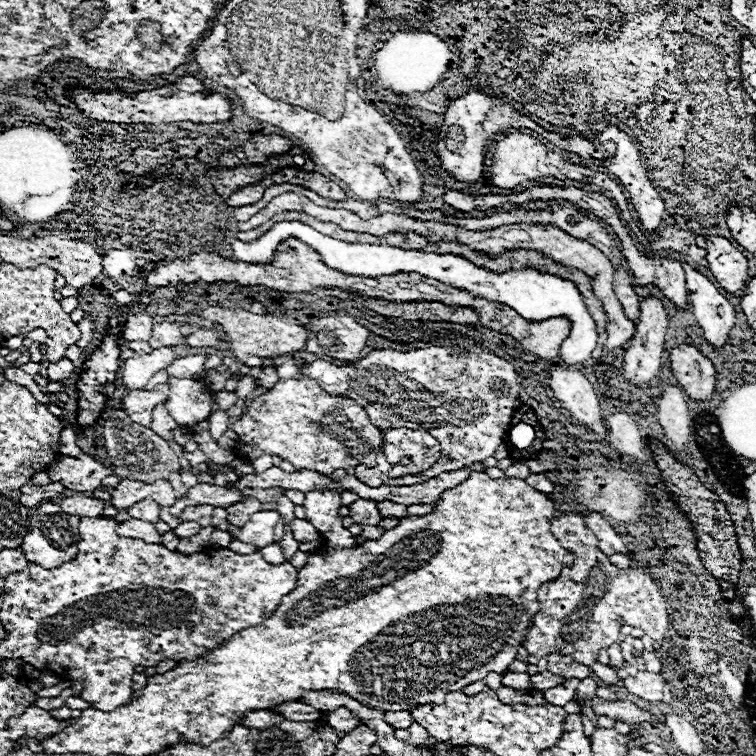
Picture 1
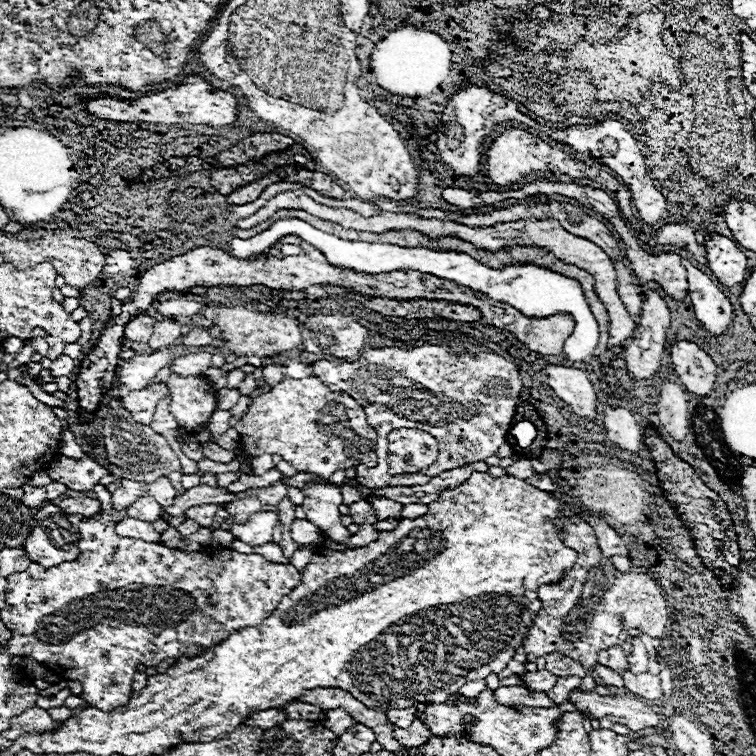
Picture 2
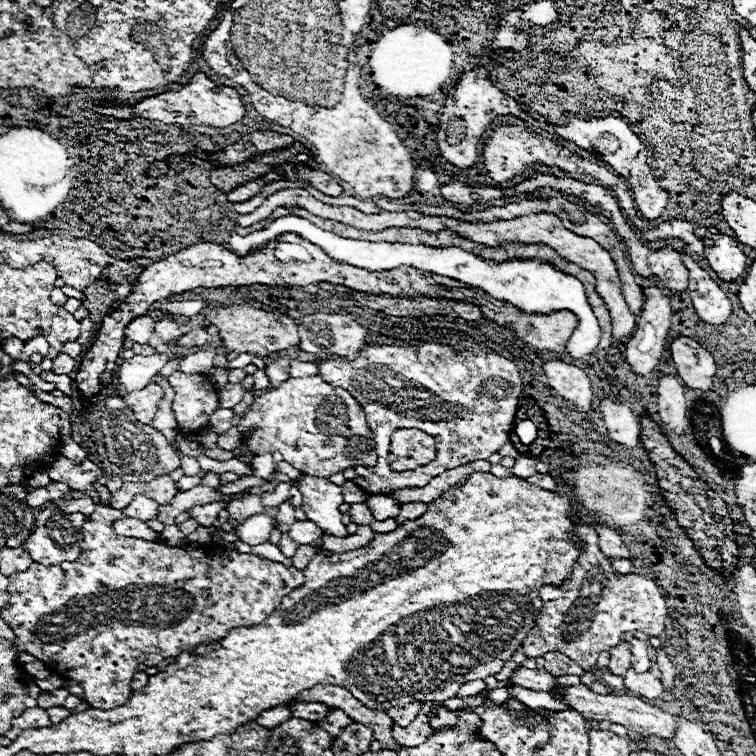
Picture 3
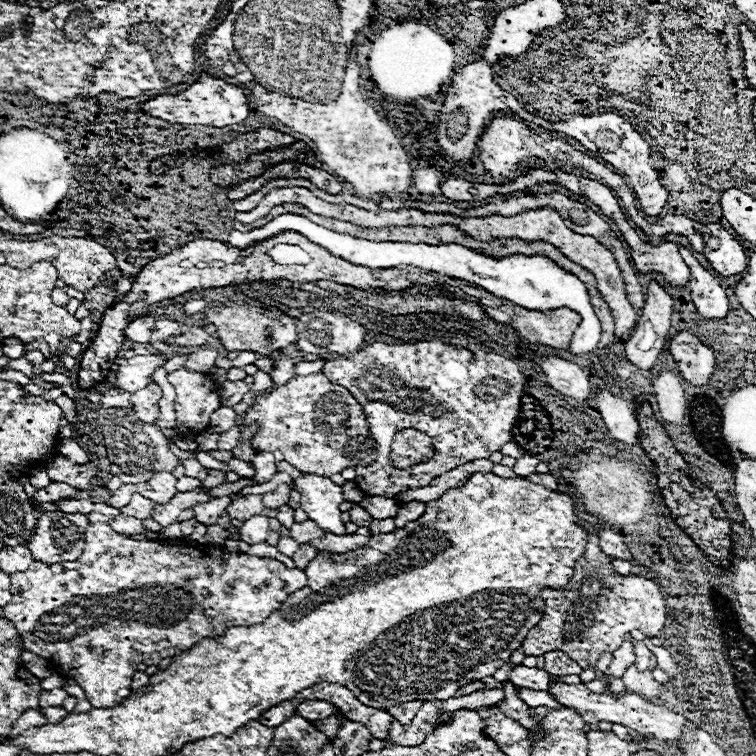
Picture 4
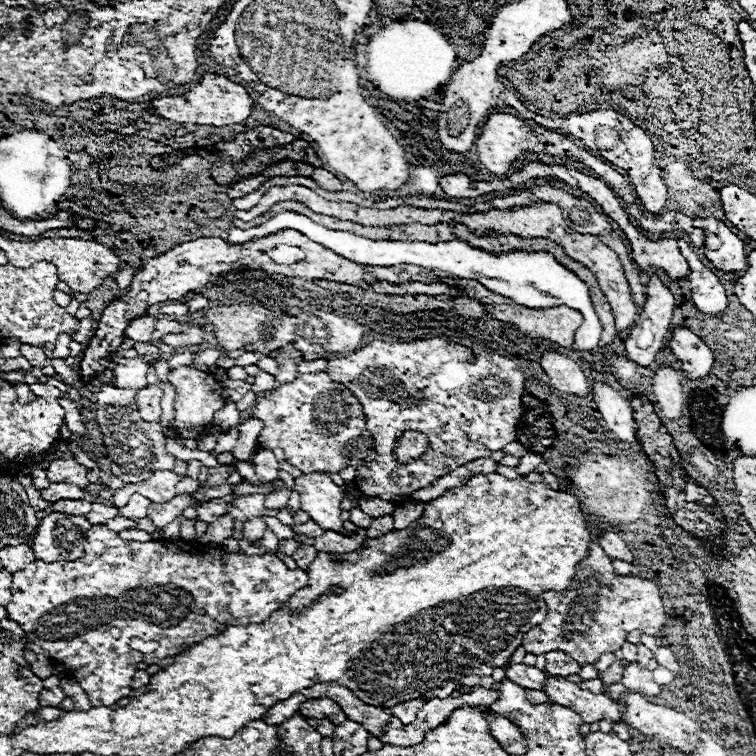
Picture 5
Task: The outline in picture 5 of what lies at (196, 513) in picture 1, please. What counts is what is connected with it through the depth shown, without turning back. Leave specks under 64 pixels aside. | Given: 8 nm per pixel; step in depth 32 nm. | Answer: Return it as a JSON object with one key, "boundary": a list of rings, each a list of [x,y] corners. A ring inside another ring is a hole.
{"boundary":[[[224,496],[224,498],[216,498],[216,500],[212,500],[204,506],[198,506],[196,508],[198,510],[198,520],[204,520],[206,524],[218,520],[220,516],[228,514],[228,504],[232,506],[232,500],[234,500],[232,496]]]}

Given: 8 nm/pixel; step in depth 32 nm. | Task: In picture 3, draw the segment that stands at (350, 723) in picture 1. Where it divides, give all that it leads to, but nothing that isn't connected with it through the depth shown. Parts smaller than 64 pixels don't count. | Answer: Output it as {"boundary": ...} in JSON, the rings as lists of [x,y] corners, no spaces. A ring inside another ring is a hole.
{"boundary":[[[332,710],[324,720],[316,722],[316,726],[320,726],[322,730],[326,730],[330,736],[336,736],[336,732],[340,732],[340,728],[344,728],[344,724],[352,722],[342,710]]]}

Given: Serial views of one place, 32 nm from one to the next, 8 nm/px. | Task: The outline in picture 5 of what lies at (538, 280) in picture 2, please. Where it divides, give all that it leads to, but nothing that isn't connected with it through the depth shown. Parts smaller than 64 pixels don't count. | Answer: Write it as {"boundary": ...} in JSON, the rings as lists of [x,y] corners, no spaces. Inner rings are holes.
{"boundary":[[[284,210],[276,216],[272,216],[268,222],[254,226],[250,230],[240,230],[236,226],[230,228],[230,240],[232,244],[244,244],[244,240],[252,240],[256,236],[268,236],[268,232],[278,232],[280,228],[296,228],[298,232],[304,232],[310,240],[316,240],[318,244],[324,244],[326,248],[332,248],[336,254],[356,262],[356,264],[368,264],[368,266],[398,266],[398,264],[416,264],[424,270],[440,270],[448,272],[450,276],[462,276],[468,280],[480,280],[486,288],[492,288],[492,292],[500,292],[502,296],[508,296],[516,300],[518,304],[524,304],[528,308],[552,308],[552,306],[568,306],[578,312],[582,312],[584,322],[580,326],[580,332],[574,334],[574,350],[594,350],[600,342],[602,324],[596,316],[588,284],[580,280],[572,270],[558,264],[556,258],[546,252],[486,252],[482,248],[474,248],[466,244],[464,240],[450,240],[450,242],[402,242],[402,240],[370,240],[352,232],[344,230],[330,230],[322,224],[316,224],[304,214],[296,214],[290,210]]]}

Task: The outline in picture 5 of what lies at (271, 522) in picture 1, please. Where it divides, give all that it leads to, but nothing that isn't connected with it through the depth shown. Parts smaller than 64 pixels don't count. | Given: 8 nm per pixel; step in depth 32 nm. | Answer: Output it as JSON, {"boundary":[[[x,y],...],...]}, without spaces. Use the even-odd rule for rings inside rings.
{"boundary":[[[252,518],[252,520],[246,520],[244,522],[244,540],[248,542],[256,542],[262,538],[266,530],[266,522],[262,518]]]}

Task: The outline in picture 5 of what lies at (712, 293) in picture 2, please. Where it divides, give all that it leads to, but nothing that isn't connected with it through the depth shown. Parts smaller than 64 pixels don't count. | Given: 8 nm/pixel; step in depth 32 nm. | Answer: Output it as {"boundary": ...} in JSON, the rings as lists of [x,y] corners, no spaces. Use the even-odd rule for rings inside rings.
{"boundary":[[[680,236],[678,246],[680,246],[682,256],[688,260],[688,270],[690,270],[688,280],[692,286],[694,306],[704,314],[722,314],[726,310],[728,298],[718,276],[700,262],[698,254],[694,252],[694,248],[690,246],[686,238]]]}

